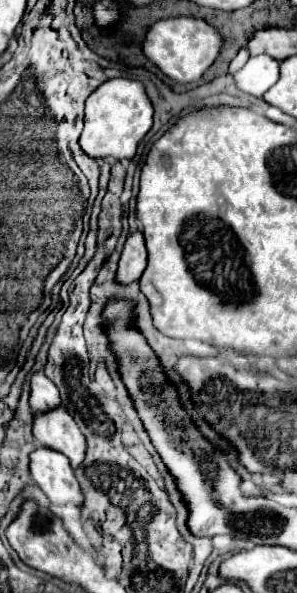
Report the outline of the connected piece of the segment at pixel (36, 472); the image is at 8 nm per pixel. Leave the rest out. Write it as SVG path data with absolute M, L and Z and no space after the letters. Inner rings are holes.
M38 447L30 455L30 473L34 483L54 505L84 505L84 495L74 477L68 459L46 447Z

